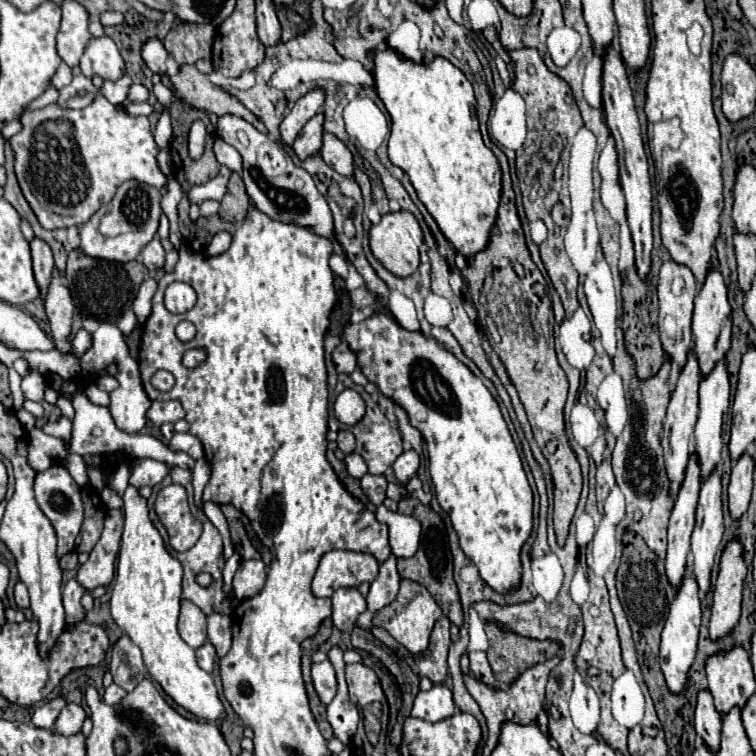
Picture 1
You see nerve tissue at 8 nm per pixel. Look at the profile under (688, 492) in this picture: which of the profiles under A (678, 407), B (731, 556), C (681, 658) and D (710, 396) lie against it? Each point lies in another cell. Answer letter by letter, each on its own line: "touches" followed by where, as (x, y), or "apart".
A: touches (684, 476)
B: apart
C: touches (683, 579)
D: touches (699, 465)

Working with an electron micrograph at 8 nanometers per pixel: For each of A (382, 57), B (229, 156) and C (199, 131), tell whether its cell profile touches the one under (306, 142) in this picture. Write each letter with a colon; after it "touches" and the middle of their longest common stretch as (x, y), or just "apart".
A: apart
B: apart
C: apart

